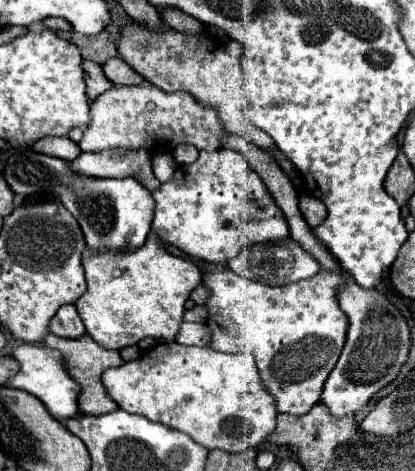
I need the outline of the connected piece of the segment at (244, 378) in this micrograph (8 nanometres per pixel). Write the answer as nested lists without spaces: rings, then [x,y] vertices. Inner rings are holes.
[[[177,342],[157,344],[151,350],[143,352],[137,360],[125,362],[119,368],[111,368],[103,372],[103,386],[107,394],[117,402],[125,412],[135,412],[145,416],[151,422],[165,424],[173,430],[179,430],[191,436],[197,444],[207,450],[223,450],[223,452],[243,452],[253,446],[259,448],[267,436],[275,430],[277,406],[275,398],[265,390],[255,358],[251,354],[223,354],[215,352],[209,346],[183,346]]]

